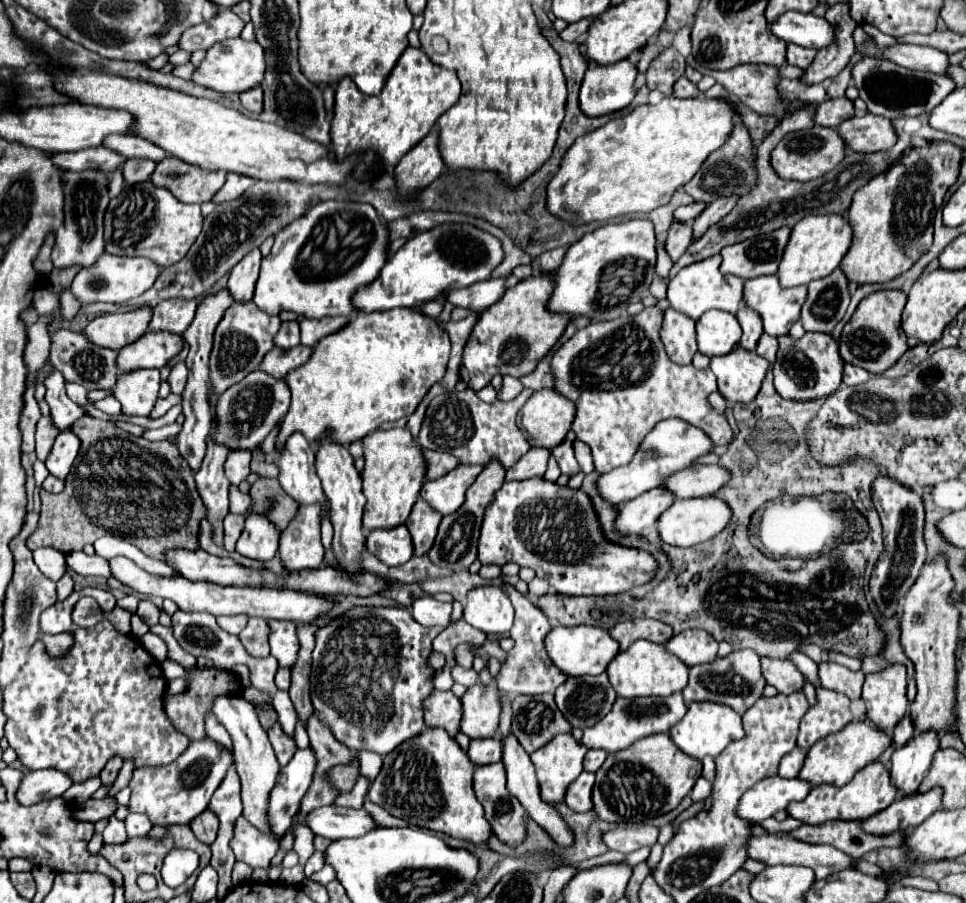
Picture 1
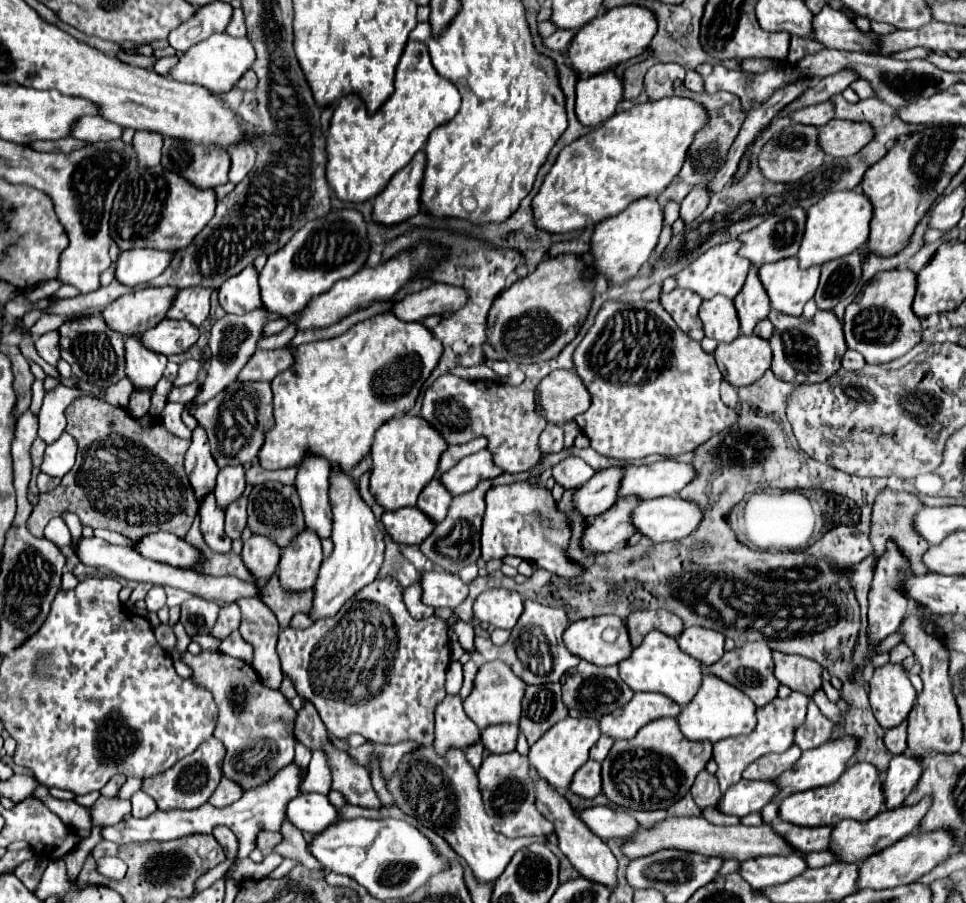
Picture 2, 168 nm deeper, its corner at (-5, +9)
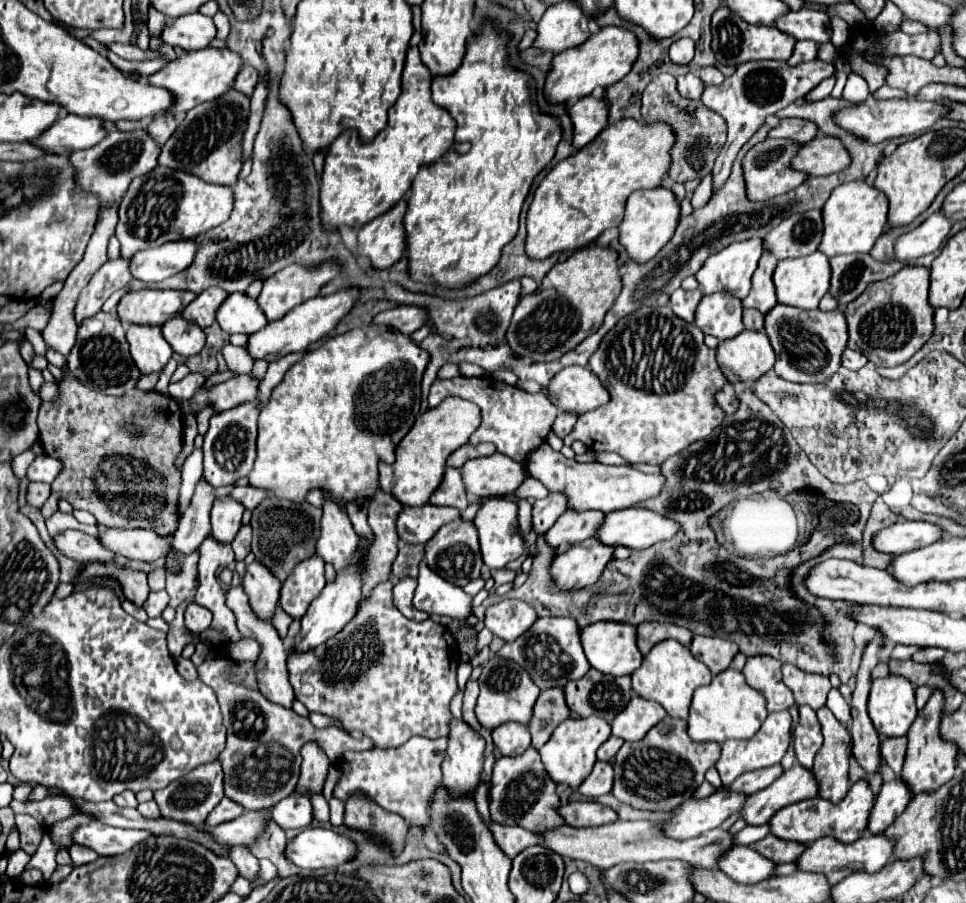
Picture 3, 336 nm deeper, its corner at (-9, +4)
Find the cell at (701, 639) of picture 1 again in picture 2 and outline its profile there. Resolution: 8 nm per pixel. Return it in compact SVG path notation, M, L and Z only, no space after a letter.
M684 628L678 638L680 648L700 660L704 666L712 666L724 654L724 634L706 628Z

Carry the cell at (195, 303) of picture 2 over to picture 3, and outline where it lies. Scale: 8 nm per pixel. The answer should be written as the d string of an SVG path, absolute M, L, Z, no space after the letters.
M212 287L212 289L206 289L204 293L200 293L184 311L182 311L182 317L188 321L188 323L196 323L200 325L202 329L204 327L210 327L216 319L216 311L218 307L222 305L222 301L228 297L228 293L224 293L224 289L220 287Z

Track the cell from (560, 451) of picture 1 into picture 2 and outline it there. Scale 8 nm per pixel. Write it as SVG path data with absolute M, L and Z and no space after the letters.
M570 456L552 468L552 476L564 490L574 490L590 480L594 476L594 470L582 458Z

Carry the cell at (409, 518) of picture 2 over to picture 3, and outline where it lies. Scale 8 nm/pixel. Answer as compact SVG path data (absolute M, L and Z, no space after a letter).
M422 505L422 507L404 507L398 515L396 527L398 537L406 543L428 543L442 525L460 517L460 511L454 507L436 507L436 505Z

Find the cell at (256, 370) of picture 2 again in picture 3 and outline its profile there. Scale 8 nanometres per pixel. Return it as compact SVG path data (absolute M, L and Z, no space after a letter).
M238 375L226 383L212 387L210 391L198 389L192 399L194 399L198 411L206 405L214 405L216 411L224 411L224 409L230 409L238 403L256 399L258 387L260 387L260 379L256 379L252 375Z

